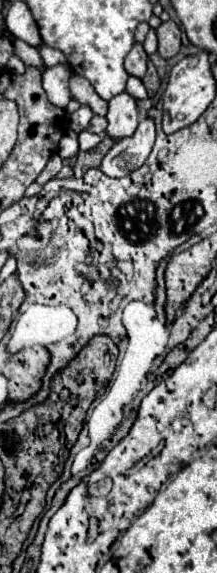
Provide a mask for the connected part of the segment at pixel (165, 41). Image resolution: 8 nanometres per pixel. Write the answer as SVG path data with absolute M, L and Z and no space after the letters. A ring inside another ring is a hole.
M173 20L161 22L161 26L157 28L157 38L159 38L159 54L163 58L173 58L179 48L181 48L181 32L179 26Z

